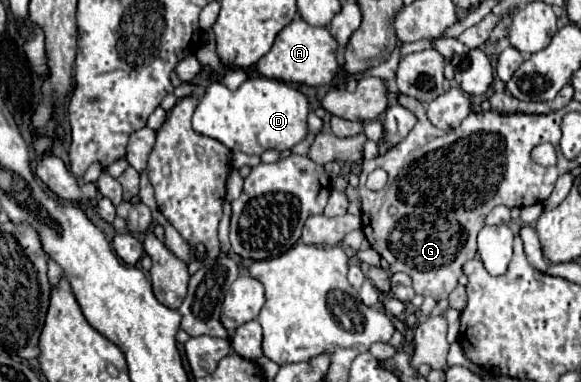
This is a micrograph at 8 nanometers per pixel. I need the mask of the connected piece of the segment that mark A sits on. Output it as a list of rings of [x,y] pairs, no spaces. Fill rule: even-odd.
[[[301,17],[293,19],[275,39],[269,55],[263,55],[255,63],[255,71],[261,77],[283,83],[305,83],[311,87],[327,85],[337,75],[337,41],[325,27],[311,27]]]

